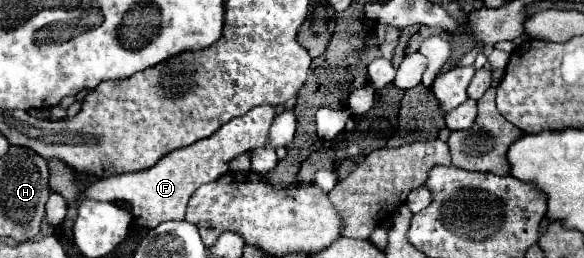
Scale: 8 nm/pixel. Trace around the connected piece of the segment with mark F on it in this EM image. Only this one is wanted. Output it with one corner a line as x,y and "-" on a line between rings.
258,106
246,112
244,116
232,118
212,136
166,154
152,168
142,170
142,172
128,172
128,174
118,174
118,176
96,180
82,194
98,202
128,204
134,216
134,222
144,228
156,228
160,222
166,222
166,220
184,220
184,212
186,212
186,204
190,196
202,184
214,182
216,178
226,174
228,162
232,158
266,142
266,134
268,134
272,120
274,120
274,106

